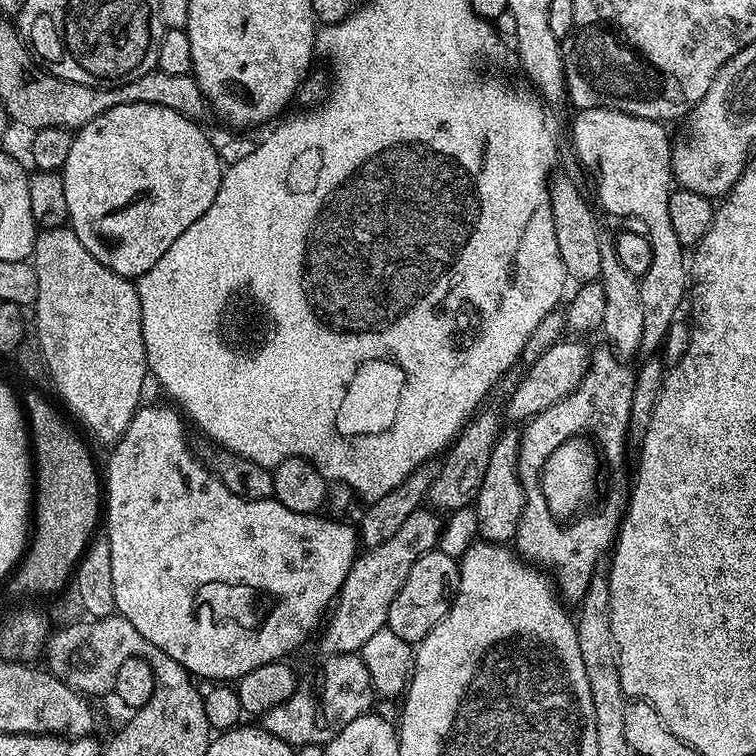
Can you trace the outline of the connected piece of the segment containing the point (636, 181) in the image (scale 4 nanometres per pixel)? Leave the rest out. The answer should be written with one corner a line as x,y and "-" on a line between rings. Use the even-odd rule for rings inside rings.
582,108
575,113
576,117
572,120
572,148
576,151
576,156
580,159
580,164
589,172
590,175
596,179
596,196
594,200
597,205
600,204
609,212
612,216
617,218
623,218
626,216
633,216
634,218
642,218
642,222
646,222
648,227
647,237
652,242
652,249
654,250
654,258
650,262
650,270
646,270
646,274
639,277
640,293
642,294
642,318
644,319
644,342
642,345
643,351
648,354
661,347
664,342
664,335
668,332
668,327
671,326
672,321
677,319
678,313
676,312
680,308
680,303
685,303
686,297
690,292
690,264
686,259
686,245
682,242
678,242
678,234
674,234
674,226
670,226
670,194
674,191
674,177
672,175
672,150
674,147
674,140
668,137
668,132
663,123
659,120
647,120
646,118
638,118
637,116
631,116
625,112
619,112
613,108

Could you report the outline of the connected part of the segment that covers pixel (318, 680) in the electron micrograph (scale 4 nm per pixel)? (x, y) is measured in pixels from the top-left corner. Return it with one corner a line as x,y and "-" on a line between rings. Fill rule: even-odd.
328,654
309,676
299,677
294,694
262,717
262,727
274,738
298,749
307,744
328,744
354,718
367,716
373,711
374,691
370,672
360,654

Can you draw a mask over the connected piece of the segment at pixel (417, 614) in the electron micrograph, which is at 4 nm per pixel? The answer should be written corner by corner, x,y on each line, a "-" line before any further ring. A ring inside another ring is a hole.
433,550
422,554
422,558
418,558
418,562
410,566
410,575
402,585
402,590
398,590
398,598
390,602
386,627
411,646
419,645
420,641
426,638
426,634
430,634
430,630
434,630
434,626
442,622
460,585
460,565
457,557
447,556
440,551

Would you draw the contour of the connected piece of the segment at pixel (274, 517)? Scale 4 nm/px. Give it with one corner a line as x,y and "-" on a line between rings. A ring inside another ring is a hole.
160,404
137,408
123,438
116,441
111,449
113,452
108,460
108,476
106,472
106,539
110,546
110,571
114,577
116,612
124,616
126,622
131,622
134,630
138,630
138,634
142,634
146,642
154,642
158,650
170,654
170,658
174,658
174,662
182,665
193,677
201,676
204,680
212,680
208,682
236,682
240,677
250,674
250,670
258,670
258,666
274,664
288,658
299,644
307,642
312,631
315,633
321,627
336,595
340,593
342,582
346,582
346,574
350,574
352,563
356,561
358,532
353,525
351,528
348,524
327,520
324,514
286,510
286,506
282,506
282,502
274,498
247,500
238,498
238,494
230,494
230,490
226,490
226,486
211,467
205,461
203,464
192,453
188,436
184,433
185,421
181,413
175,407
172,408
163,408

